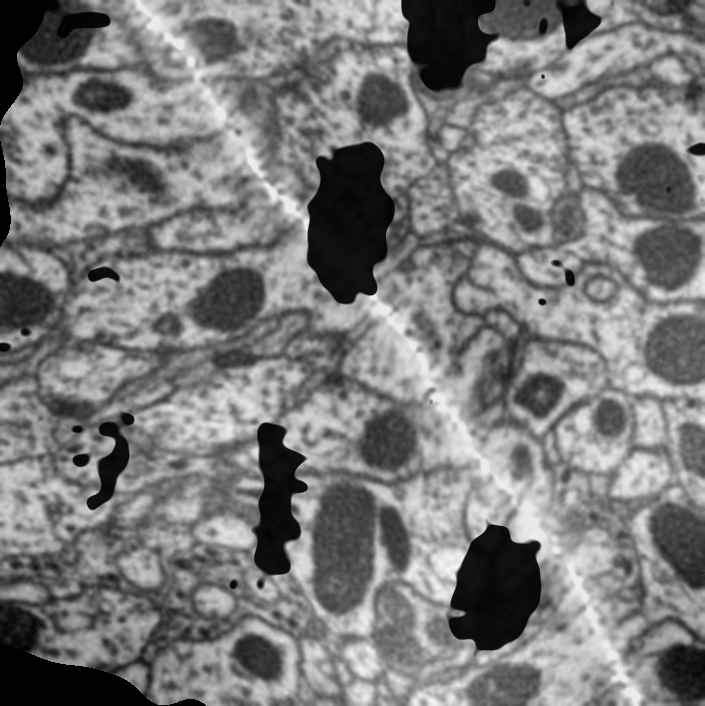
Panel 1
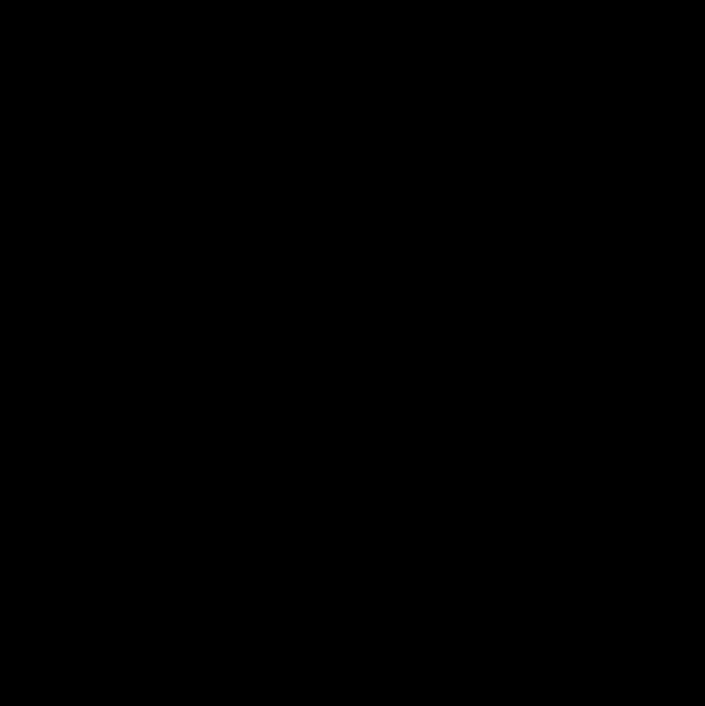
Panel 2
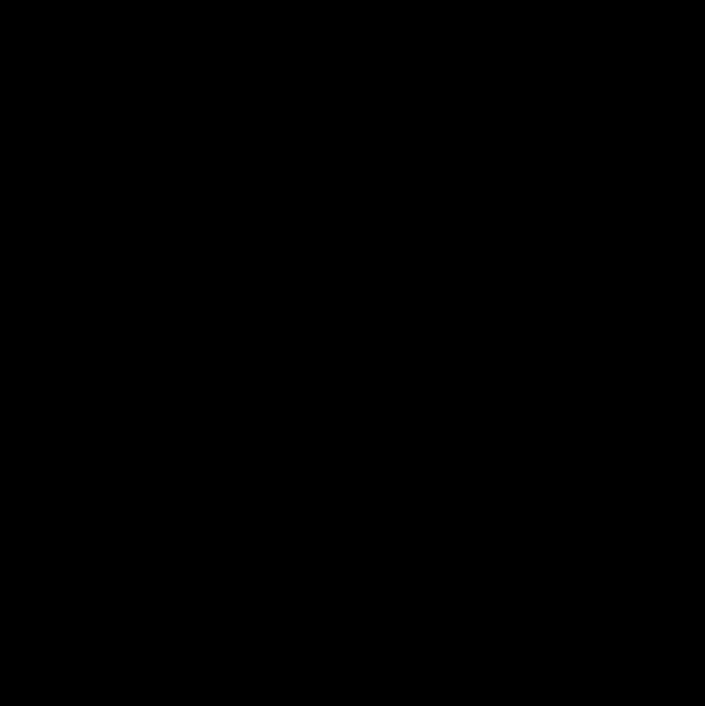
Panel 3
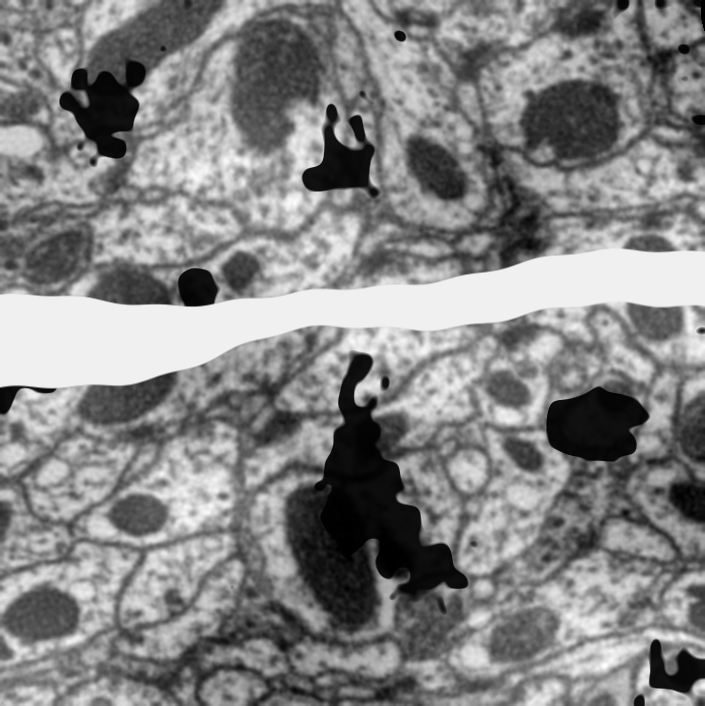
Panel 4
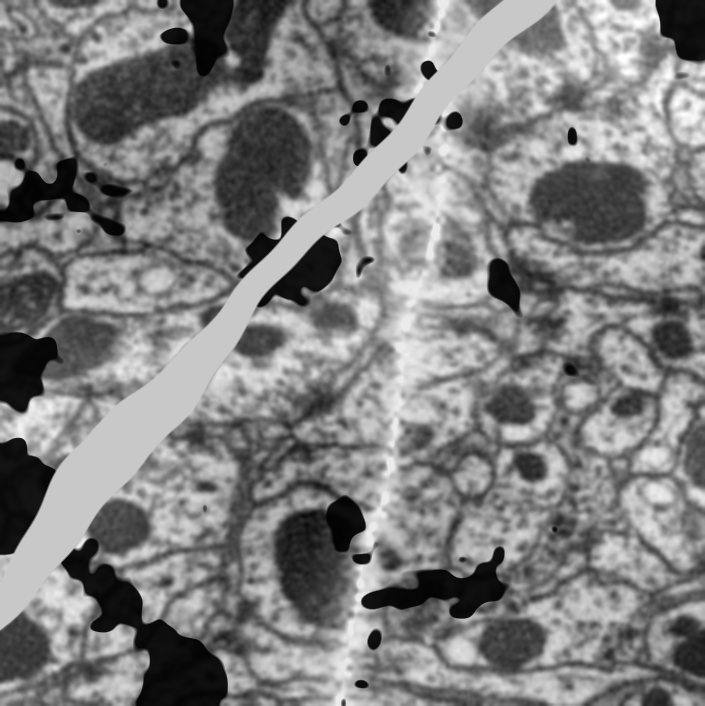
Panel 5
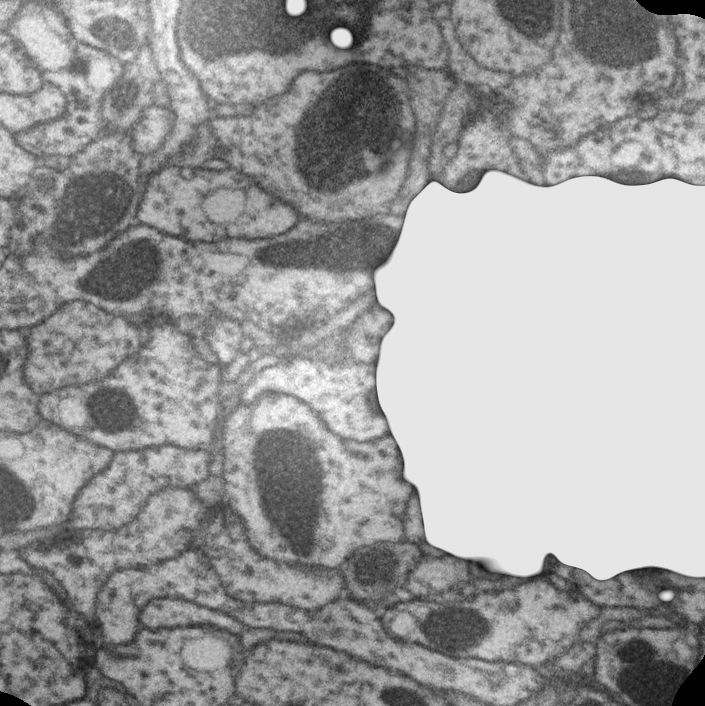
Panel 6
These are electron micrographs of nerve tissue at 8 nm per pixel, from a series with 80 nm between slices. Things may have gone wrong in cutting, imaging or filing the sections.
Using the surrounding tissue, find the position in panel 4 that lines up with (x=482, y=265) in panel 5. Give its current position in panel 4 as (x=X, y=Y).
(x=476, y=189)

